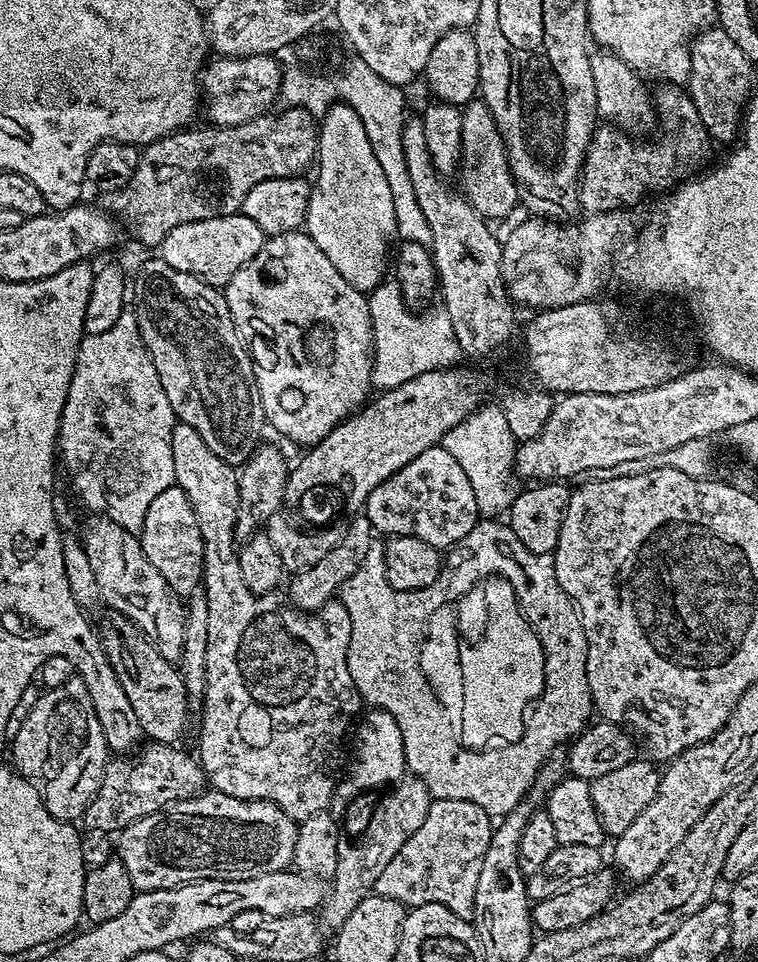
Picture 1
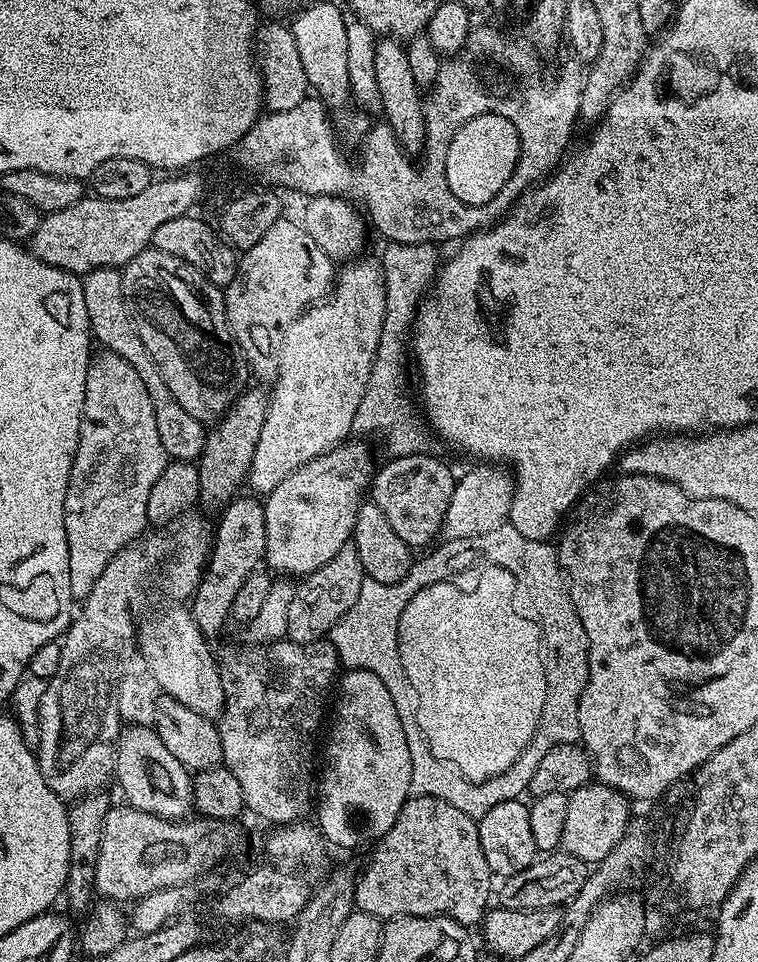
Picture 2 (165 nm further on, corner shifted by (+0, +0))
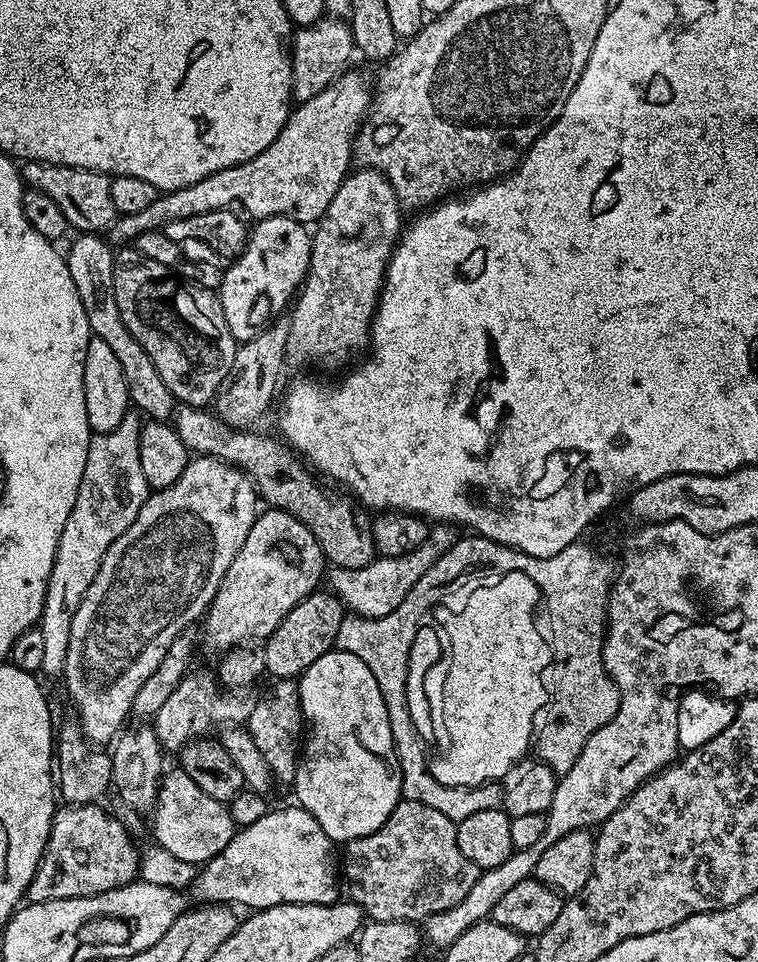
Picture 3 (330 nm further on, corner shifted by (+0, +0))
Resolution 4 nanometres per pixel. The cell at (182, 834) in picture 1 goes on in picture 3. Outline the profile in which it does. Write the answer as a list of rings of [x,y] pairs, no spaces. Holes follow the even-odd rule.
[[[99,803],[57,807],[48,845],[28,887],[31,903],[102,894],[137,879],[141,849],[136,848],[127,826],[100,807]]]

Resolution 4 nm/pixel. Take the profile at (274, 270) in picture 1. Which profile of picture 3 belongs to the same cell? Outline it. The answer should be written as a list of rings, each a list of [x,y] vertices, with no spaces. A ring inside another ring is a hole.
[[[266,216],[257,219],[253,224],[256,225],[253,226],[252,233],[250,233],[248,236],[249,244],[245,246],[244,253],[242,253],[241,256],[238,257],[237,260],[229,266],[229,268],[225,267],[223,269],[220,278],[220,286],[218,289],[218,295],[220,301],[222,302],[222,314],[226,318],[226,326],[230,326],[230,334],[238,342],[243,342],[257,336],[258,333],[263,331],[264,328],[268,327],[269,324],[273,323],[273,321],[275,321],[277,317],[283,313],[280,311],[282,311],[284,307],[287,309],[289,305],[293,303],[294,297],[297,295],[297,293],[299,293],[304,283],[304,279],[308,277],[310,254],[312,253],[312,237],[310,235],[309,229],[305,227],[305,225],[298,223],[294,218],[286,218],[285,216]]]

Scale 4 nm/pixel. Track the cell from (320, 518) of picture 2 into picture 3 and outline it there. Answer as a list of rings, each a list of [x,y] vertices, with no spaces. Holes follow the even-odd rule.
[[[269,507],[267,511],[261,511],[254,526],[250,526],[242,550],[234,554],[234,562],[230,562],[202,620],[203,643],[217,648],[220,654],[249,642],[267,640],[282,618],[317,591],[326,576],[324,551],[316,535],[297,516],[282,508]]]

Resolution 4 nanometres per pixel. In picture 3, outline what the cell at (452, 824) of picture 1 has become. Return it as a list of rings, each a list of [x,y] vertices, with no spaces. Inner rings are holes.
[[[401,799],[399,804],[394,806],[394,810],[390,814],[390,818],[386,818],[386,822],[378,830],[374,830],[374,834],[366,834],[357,840],[347,841],[344,852],[344,874],[342,876],[348,879],[348,892],[351,903],[358,905],[364,911],[365,917],[369,921],[377,920],[378,922],[398,922],[406,920],[409,922],[423,922],[428,917],[438,914],[442,910],[450,910],[450,906],[458,906],[458,902],[462,902],[462,898],[466,898],[466,894],[470,894],[474,882],[478,882],[481,874],[481,868],[474,866],[474,862],[470,862],[470,858],[466,858],[466,854],[462,854],[462,850],[458,850],[458,834],[456,833],[457,821],[446,818],[446,814],[442,814],[439,810],[434,810],[430,806],[422,806],[422,802],[410,802]]]

